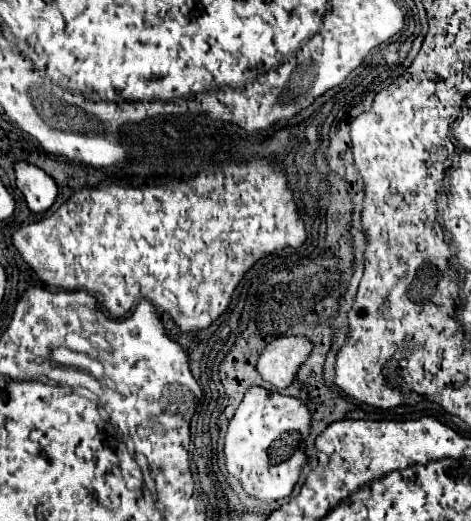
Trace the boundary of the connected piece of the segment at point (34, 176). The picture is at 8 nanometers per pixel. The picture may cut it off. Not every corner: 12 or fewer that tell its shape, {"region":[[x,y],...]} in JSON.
{"region":[[16,163],[16,187],[34,215],[56,201],[56,183],[30,163]]}

